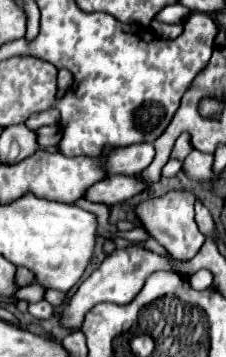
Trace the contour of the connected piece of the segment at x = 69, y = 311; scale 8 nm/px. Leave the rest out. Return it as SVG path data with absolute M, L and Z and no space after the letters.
M132 246L126 250L116 250L112 256L108 256L94 272L88 280L84 280L80 284L80 288L76 290L76 294L70 298L70 302L66 304L62 316L60 316L60 326L66 330L80 330L84 316L88 314L88 310L100 302L114 302L114 304L128 304L128 300L134 300L136 292L140 292L140 288L144 286L144 280L148 276L148 272L156 272L156 268L164 268L164 270L172 270L170 262L160 256L154 254L142 246Z

